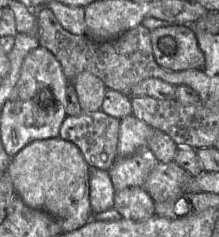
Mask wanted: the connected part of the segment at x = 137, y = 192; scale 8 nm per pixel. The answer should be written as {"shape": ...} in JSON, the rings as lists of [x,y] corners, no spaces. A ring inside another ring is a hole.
{"shape":[[[128,187],[115,192],[113,208],[121,218],[145,221],[154,214],[154,201],[143,187]]]}

